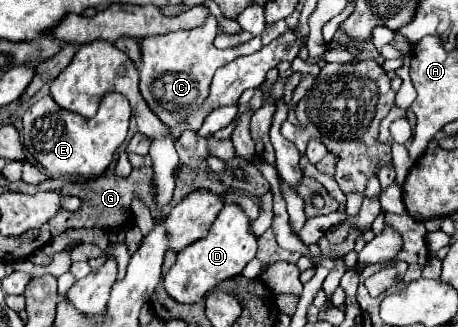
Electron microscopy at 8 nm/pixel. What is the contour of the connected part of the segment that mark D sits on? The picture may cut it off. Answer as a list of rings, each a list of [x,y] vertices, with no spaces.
[[[225,205],[213,221],[209,235],[177,253],[175,265],[163,275],[163,287],[177,303],[197,303],[215,285],[239,275],[255,253],[257,237],[249,233],[249,217],[237,205]]]

